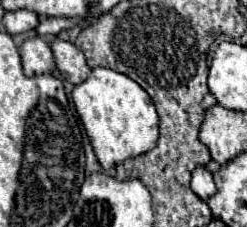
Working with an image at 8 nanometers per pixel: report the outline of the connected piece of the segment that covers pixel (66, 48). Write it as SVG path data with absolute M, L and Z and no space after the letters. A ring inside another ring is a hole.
M55 39L51 43L51 49L55 53L57 69L61 71L65 81L69 81L73 85L79 85L81 81L85 81L85 77L89 77L91 69L85 63L85 55L71 41Z

